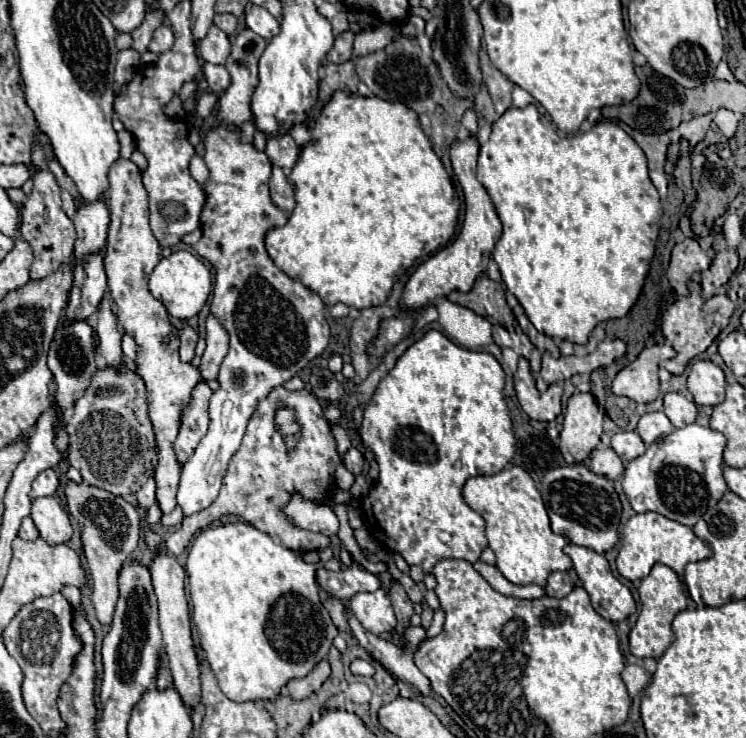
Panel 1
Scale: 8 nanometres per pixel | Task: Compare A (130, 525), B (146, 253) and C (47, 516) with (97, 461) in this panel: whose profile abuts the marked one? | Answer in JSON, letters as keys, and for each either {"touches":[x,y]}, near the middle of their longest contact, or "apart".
{"A":{"touches":[105,490]},"B":{"touches":[147,415]},"C":"apart"}

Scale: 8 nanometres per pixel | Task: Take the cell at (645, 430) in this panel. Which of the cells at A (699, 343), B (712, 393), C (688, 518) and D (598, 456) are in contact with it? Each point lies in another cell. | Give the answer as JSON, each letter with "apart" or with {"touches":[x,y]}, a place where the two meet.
{"A":"apart","B":"apart","C":{"touches":[662,438]},"D":"apart"}

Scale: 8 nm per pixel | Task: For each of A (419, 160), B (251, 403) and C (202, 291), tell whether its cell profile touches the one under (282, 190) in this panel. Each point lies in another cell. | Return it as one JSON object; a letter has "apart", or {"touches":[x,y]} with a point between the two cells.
{"A":{"touches":[293,192]},"B":{"touches":[271,197]},"C":"apart"}

